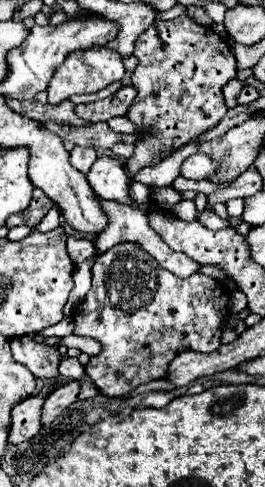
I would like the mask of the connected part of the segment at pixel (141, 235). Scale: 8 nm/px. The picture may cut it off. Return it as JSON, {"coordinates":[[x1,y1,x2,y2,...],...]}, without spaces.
{"coordinates":[[96,197,96,199,98,199,102,211,104,211,106,217,108,217,108,227,102,231,102,235,98,235,98,241,96,241,96,249,98,249,98,251,104,253,104,251,108,251,110,247,114,247,114,245,118,245,118,243,134,241,134,243,140,243,140,245,144,247,144,251,148,251,162,267,166,267,166,269,172,271,174,275,186,277,186,275,198,273,198,265,196,265,186,253,176,253,176,251,172,251,172,249,160,239,160,235,150,229,148,221,146,221,148,215,146,215,144,211,134,209,134,207,128,207,128,205,118,203,118,201,106,201,106,199,100,199,100,197]]}

